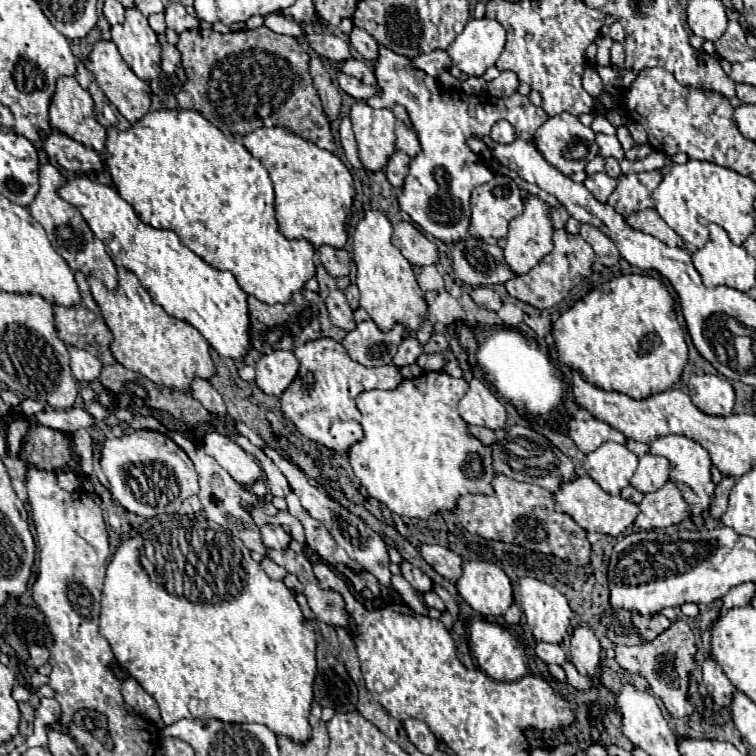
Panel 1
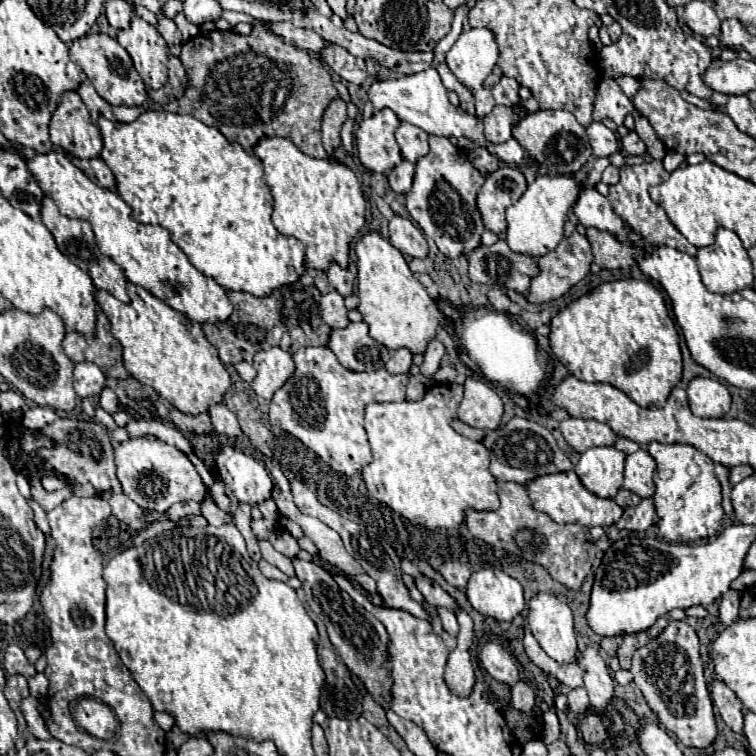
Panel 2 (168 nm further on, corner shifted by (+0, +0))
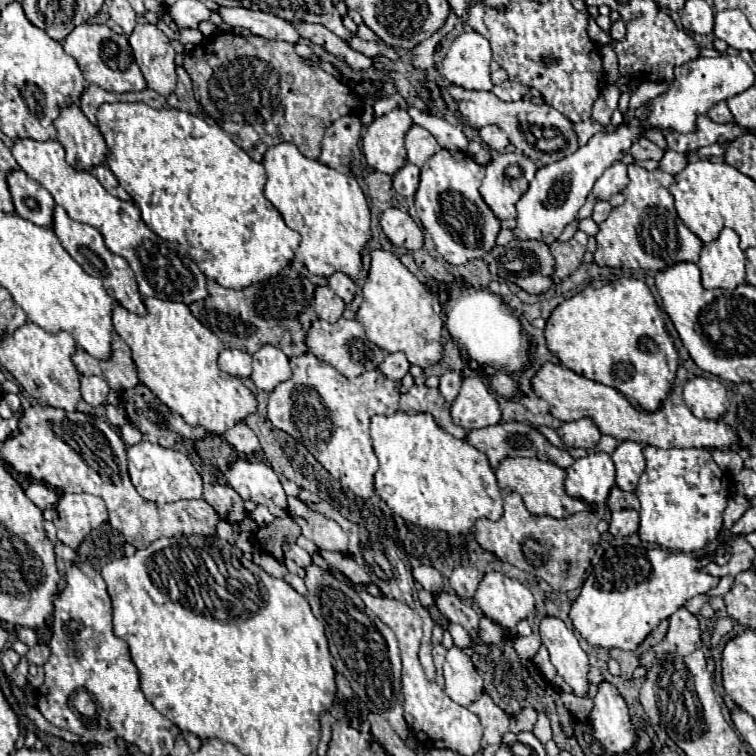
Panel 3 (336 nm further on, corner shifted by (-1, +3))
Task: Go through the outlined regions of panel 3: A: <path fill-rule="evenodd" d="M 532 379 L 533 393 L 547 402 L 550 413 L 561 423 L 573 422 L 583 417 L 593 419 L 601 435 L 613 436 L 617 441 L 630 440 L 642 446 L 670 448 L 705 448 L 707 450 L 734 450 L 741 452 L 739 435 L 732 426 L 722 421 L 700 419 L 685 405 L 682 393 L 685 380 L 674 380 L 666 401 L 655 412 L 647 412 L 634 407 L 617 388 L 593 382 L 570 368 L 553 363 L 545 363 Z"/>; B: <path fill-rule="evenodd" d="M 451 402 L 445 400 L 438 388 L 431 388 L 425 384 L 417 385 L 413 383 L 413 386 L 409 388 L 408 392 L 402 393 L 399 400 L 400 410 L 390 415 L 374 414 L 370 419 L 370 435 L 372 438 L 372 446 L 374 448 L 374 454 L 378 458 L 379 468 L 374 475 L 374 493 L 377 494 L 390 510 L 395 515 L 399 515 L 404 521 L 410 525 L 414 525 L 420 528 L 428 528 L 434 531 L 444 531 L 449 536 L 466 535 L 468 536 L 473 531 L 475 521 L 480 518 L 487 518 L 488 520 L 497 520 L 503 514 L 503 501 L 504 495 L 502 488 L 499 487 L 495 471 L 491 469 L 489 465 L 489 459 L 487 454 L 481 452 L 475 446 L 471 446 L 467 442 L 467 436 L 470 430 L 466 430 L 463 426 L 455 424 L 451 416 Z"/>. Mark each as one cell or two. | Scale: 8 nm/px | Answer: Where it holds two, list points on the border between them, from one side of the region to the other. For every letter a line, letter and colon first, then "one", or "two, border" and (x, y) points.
A: one
B: two, border (400, 410), (402, 409), (409, 413), (427, 411), (446, 431), (458, 438), (465, 439)

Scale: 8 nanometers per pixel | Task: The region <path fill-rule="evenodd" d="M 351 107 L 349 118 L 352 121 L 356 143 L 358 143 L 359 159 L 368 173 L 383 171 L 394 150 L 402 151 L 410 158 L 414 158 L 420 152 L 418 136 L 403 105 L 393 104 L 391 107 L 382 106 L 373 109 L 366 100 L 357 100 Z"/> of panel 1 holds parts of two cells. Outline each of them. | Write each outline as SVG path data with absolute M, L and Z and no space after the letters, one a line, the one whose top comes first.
M357 100L351 107L349 118L352 121L356 143L358 143L358 155L362 166L368 173L383 171L395 150L396 118L394 118L392 107L382 106L381 108L373 109L366 103L366 100Z
M393 104L392 106L395 121L395 150L402 151L414 158L420 152L420 142L416 135L414 126L403 105Z

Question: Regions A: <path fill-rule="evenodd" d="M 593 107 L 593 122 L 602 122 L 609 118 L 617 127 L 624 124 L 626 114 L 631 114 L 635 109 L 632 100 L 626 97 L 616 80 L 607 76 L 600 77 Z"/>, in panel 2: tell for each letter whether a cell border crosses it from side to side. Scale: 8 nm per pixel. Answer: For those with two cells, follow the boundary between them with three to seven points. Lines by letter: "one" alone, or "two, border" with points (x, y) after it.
A: one

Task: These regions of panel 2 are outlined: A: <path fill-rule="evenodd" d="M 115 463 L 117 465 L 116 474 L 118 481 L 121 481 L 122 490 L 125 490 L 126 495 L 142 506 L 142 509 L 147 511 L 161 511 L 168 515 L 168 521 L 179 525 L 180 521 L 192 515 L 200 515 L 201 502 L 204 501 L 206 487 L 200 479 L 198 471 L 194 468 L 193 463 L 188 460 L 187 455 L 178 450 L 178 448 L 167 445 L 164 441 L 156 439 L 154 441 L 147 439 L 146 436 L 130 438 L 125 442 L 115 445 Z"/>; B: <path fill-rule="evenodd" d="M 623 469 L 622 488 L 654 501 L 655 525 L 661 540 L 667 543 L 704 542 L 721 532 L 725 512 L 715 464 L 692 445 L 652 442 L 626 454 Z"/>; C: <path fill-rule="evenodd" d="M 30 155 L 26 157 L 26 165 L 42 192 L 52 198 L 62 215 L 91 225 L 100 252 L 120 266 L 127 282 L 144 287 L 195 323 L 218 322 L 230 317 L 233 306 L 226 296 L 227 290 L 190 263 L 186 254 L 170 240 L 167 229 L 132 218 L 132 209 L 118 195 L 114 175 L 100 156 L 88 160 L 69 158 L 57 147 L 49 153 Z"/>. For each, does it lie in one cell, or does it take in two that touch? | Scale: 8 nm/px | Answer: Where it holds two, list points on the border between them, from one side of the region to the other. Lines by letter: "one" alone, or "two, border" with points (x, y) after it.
A: two, border (199, 503), (190, 498), (174, 502), (166, 511)
B: two, border (646, 447), (646, 452), (654, 462), (654, 490), (650, 495), (651, 497)
C: two, border (71, 158), (91, 180), (103, 188), (109, 188), (116, 192)

